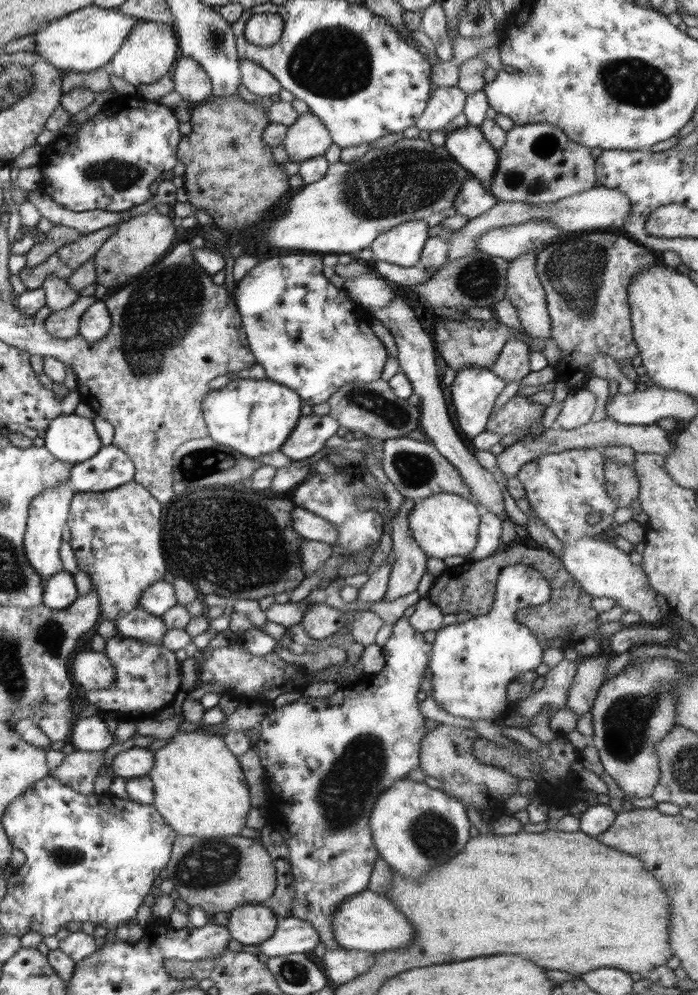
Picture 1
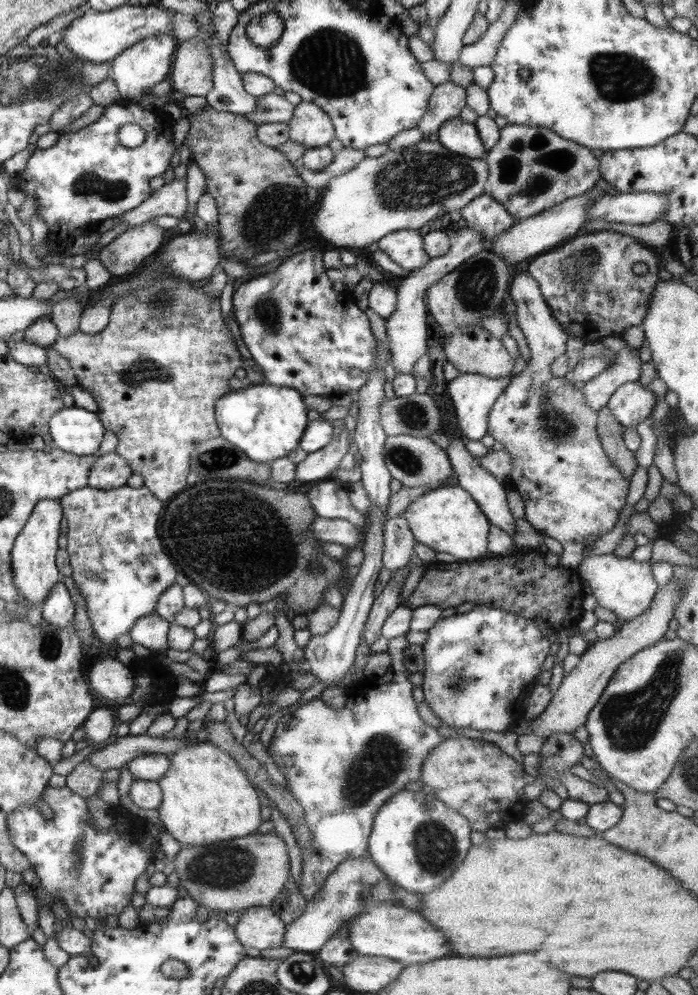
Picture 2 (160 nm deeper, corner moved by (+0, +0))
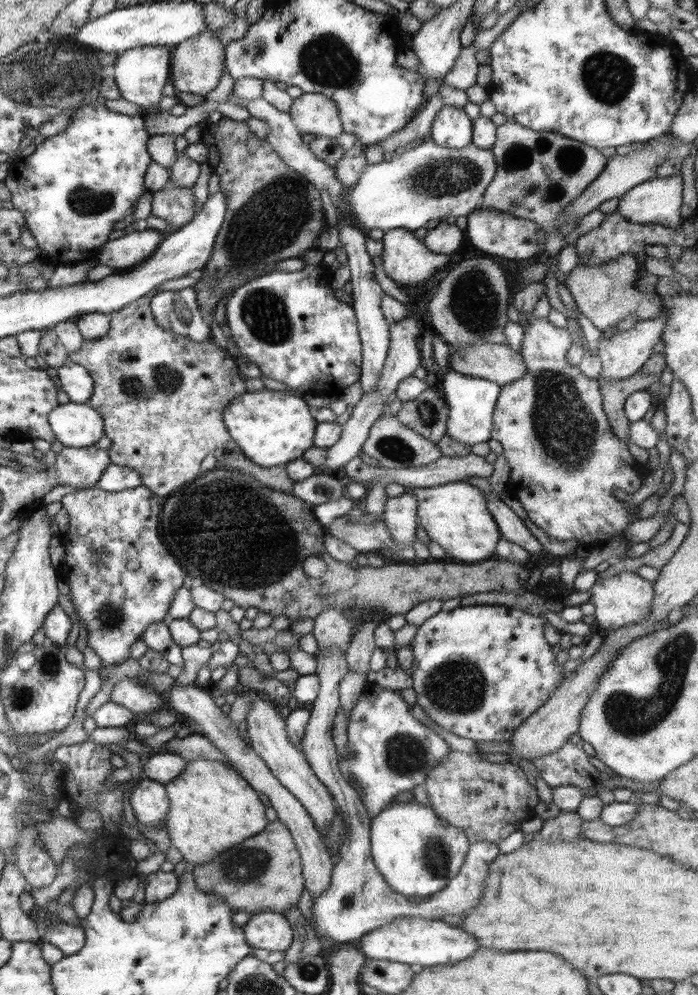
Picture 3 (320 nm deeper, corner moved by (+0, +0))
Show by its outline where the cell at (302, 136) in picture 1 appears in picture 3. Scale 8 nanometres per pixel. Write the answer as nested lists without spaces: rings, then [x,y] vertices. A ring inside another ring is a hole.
[[[303,93],[293,100],[289,116],[300,134],[336,138],[344,133],[336,104],[324,94]]]

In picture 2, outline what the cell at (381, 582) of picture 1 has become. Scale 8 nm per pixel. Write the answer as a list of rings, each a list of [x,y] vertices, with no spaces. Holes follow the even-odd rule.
[[[403,514],[385,522],[383,542],[384,568],[394,573],[410,563],[410,556],[414,554],[414,545],[417,540]]]

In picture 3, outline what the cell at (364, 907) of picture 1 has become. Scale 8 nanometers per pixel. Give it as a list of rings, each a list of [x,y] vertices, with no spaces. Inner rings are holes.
[[[405,916],[394,922],[370,930],[358,941],[360,950],[369,959],[390,962],[401,962],[415,968],[420,966],[440,966],[440,964],[456,964],[460,960],[470,958],[480,948],[478,940],[462,927],[450,925],[445,920],[428,920],[426,918]]]

